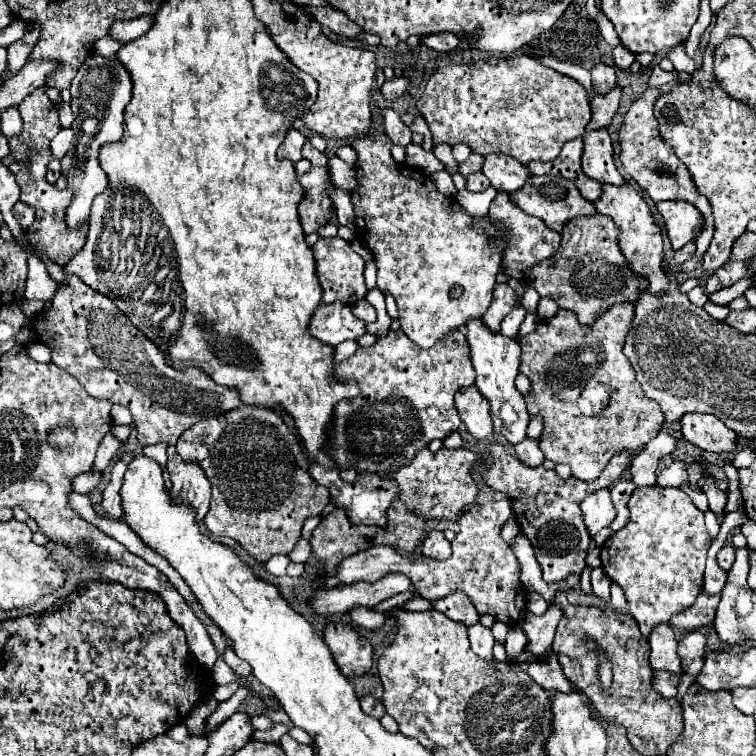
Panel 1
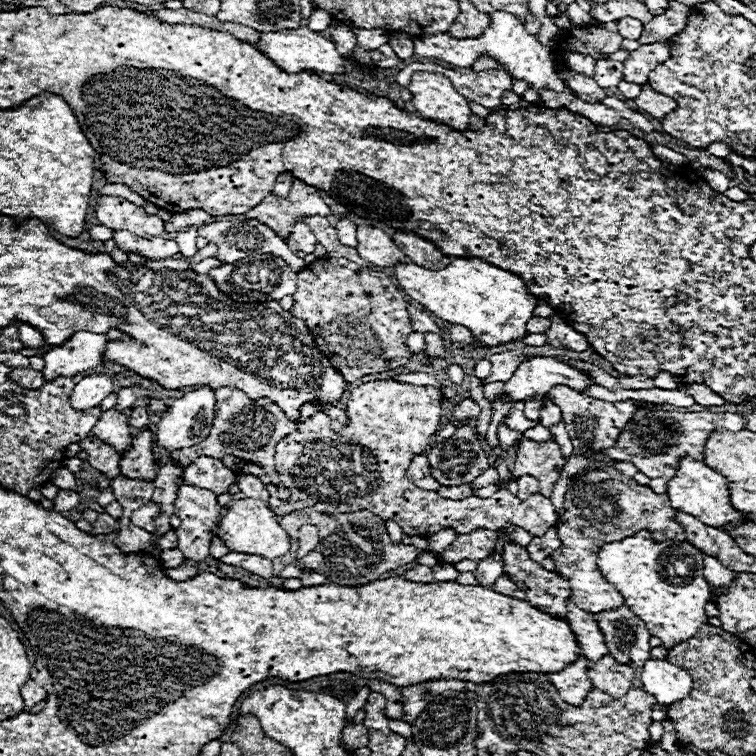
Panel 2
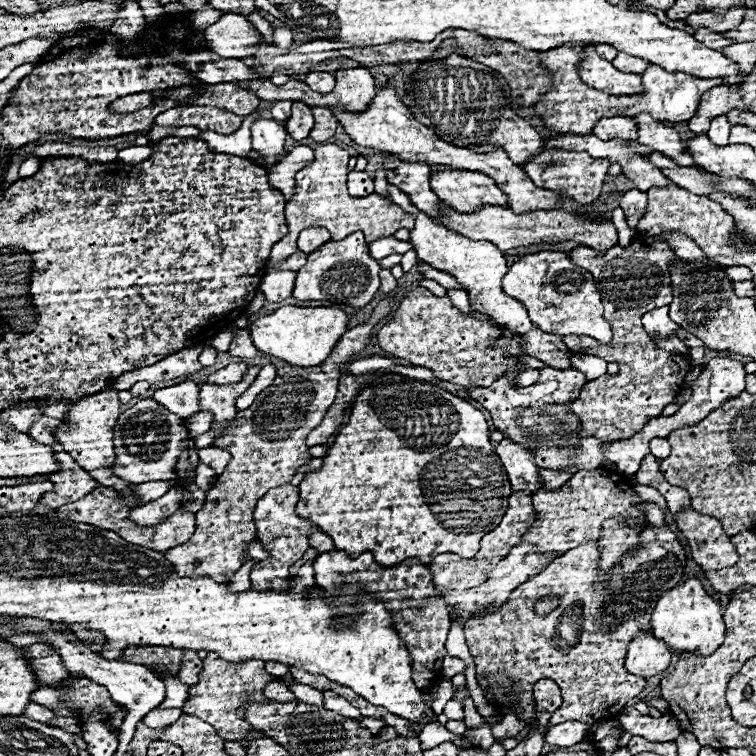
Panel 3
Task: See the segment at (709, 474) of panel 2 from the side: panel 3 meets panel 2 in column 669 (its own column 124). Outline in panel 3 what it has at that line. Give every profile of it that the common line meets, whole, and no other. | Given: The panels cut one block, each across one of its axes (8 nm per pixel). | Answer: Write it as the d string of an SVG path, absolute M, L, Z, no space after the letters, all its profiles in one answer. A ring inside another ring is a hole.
M104 388L96 394L84 396L76 402L70 404L70 410L64 414L64 418L60 420L58 428L52 432L54 438L64 446L66 452L72 454L72 458L86 470L90 472L100 484L114 488L120 496L132 498L134 492L130 490L130 484L120 480L118 476L112 474L112 466L114 466L114 444L112 444L112 428L116 424L116 418L120 416L120 400L118 400L118 392L112 388Z

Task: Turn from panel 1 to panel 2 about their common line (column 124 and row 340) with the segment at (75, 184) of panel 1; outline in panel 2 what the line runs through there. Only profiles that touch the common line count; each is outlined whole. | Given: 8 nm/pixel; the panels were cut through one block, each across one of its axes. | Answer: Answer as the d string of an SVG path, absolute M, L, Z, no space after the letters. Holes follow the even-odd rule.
M112 330L108 334L92 334L92 332L76 332L72 340L64 342L60 348L50 348L44 356L44 382L52 382L58 376L72 378L80 372L96 368L102 362L102 352L108 340L122 338L124 334Z

